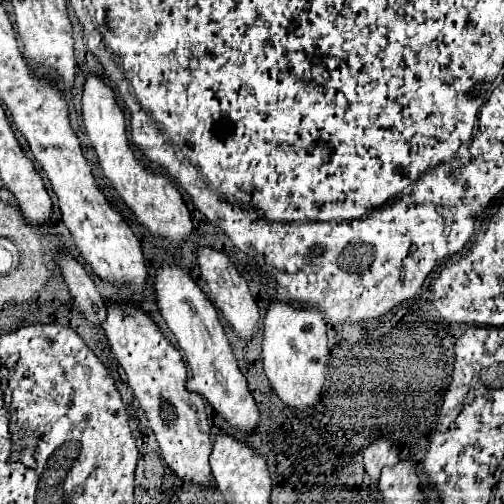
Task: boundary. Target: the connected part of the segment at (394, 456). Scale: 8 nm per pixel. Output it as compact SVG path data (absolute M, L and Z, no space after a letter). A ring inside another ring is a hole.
M376 440L364 450L364 470L372 482L378 482L380 470L384 466L394 466L398 462L398 452L386 440Z

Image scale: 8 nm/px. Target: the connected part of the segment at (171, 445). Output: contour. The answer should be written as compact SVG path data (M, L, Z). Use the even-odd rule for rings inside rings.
M108 306L106 324L102 324L112 352L126 372L126 380L140 402L148 426L156 436L160 454L168 468L182 482L198 482L200 486L210 486L214 482L208 458L212 452L210 422L204 410L204 400L200 394L186 390L188 370L180 352L162 336L158 326L140 310L122 310L118 306Z

